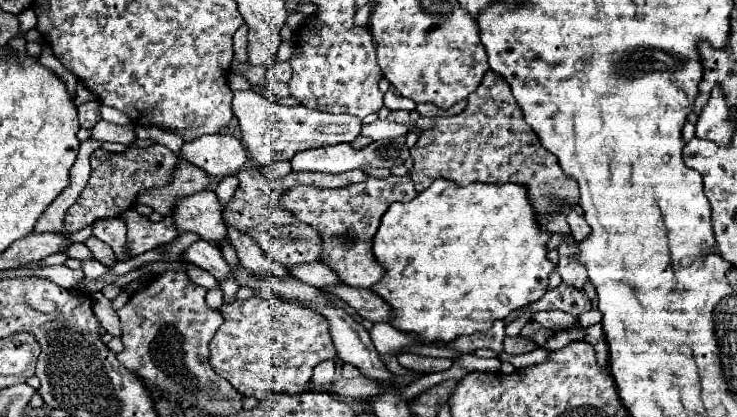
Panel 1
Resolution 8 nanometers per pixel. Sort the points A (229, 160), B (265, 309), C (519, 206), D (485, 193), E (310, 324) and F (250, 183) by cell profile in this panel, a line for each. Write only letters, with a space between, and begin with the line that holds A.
A
B E
C D
F

